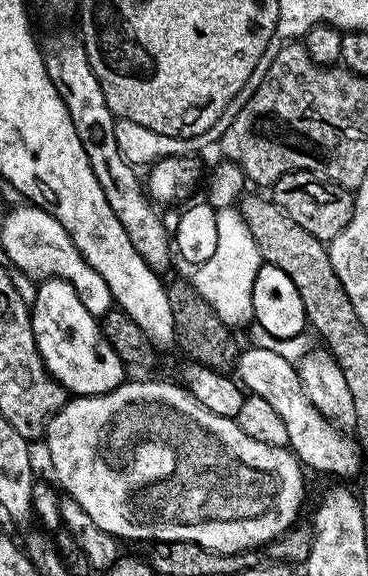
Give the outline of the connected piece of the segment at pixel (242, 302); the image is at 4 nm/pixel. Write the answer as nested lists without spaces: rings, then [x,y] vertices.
[[[232,207],[217,210],[219,239],[215,252],[207,263],[192,270],[191,282],[199,295],[214,309],[215,315],[233,331],[240,325],[248,326],[253,321],[253,288],[255,275],[261,270],[262,259],[259,247],[243,219],[240,208]]]

